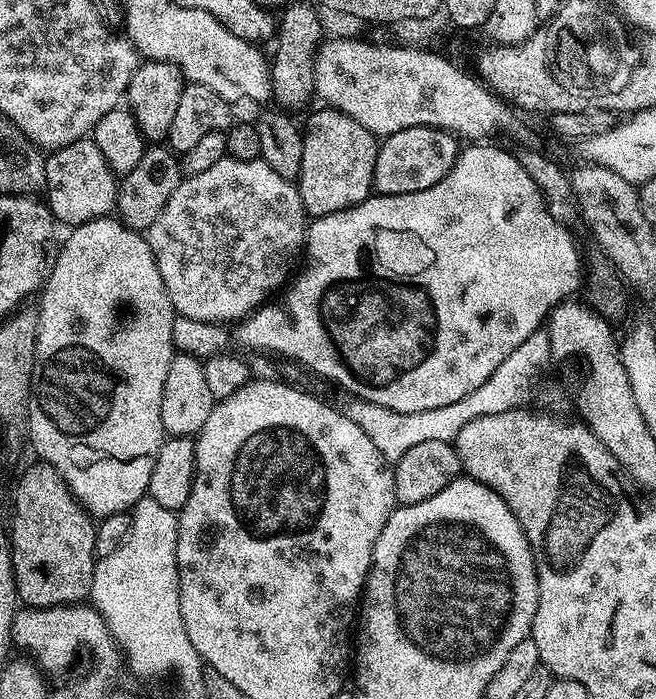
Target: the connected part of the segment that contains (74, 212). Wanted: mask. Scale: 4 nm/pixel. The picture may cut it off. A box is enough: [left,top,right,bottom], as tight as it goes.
[42,138,118,226]

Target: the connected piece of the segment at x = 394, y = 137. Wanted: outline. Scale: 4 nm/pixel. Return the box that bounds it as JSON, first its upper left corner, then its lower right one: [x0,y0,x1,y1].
[373,127,460,196]

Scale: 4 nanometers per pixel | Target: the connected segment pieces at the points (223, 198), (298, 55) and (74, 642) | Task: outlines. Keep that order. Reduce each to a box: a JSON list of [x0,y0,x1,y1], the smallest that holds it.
[[146,155,306,326],[270,4,322,114],[12,606,114,664]]

